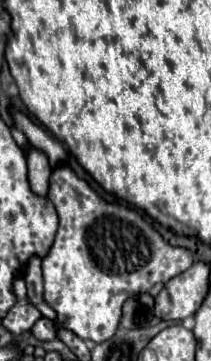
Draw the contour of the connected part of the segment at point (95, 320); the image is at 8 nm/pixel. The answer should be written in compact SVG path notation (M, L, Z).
M58 165L50 177L50 193L48 199L54 203L60 227L56 239L42 259L42 275L44 275L44 299L56 311L56 319L80 339L90 339L94 343L102 343L110 339L118 325L122 303L132 297L146 293L156 283L166 283L174 275L186 271L194 263L194 255L184 247L172 247L164 241L164 237L154 229L150 221L146 221L136 209L122 203L104 201L84 179L80 179L68 165Z

